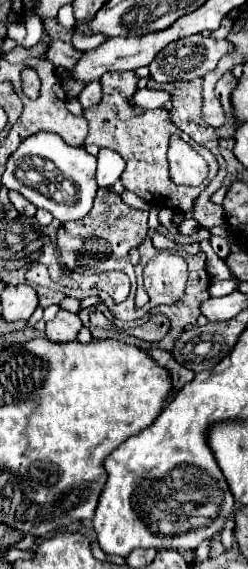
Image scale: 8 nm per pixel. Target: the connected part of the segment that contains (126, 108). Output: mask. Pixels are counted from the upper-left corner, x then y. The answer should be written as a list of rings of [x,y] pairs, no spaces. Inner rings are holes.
[[[110,71],[104,73],[100,78],[102,91],[104,91],[104,101],[100,101],[98,109],[86,109],[84,117],[90,125],[88,137],[84,141],[84,145],[98,145],[98,147],[108,147],[114,149],[116,153],[122,155],[122,159],[126,161],[126,169],[122,173],[122,181],[126,189],[132,189],[138,197],[146,199],[148,203],[158,203],[158,205],[166,205],[174,211],[192,211],[196,197],[208,187],[210,179],[218,173],[218,161],[216,157],[204,149],[204,147],[196,147],[196,151],[202,157],[208,157],[208,167],[210,173],[206,177],[206,181],[200,187],[184,187],[184,185],[176,185],[170,179],[168,173],[168,139],[170,135],[180,135],[186,137],[180,129],[176,129],[176,125],[170,119],[170,113],[164,107],[158,109],[142,109],[132,105],[132,97],[138,91],[138,75],[134,71]]]

